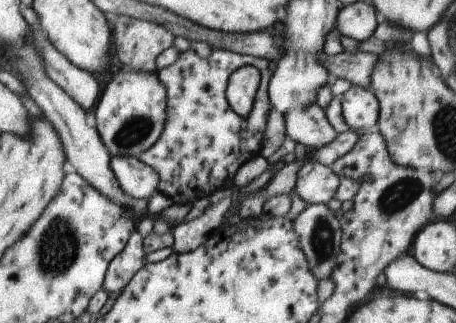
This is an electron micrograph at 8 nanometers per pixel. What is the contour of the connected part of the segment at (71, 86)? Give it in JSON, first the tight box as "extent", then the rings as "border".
{"extent":[28,28,100,114],"border":[[[41,28],[34,29],[36,34],[28,39],[33,39],[44,54],[47,74],[63,87],[75,102],[79,103],[91,114],[96,109],[100,99],[99,82],[88,70],[73,64],[56,46],[45,36]]]}

